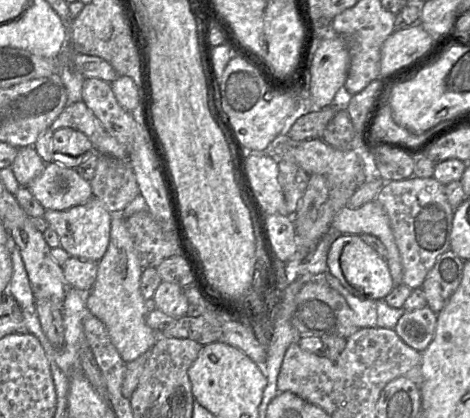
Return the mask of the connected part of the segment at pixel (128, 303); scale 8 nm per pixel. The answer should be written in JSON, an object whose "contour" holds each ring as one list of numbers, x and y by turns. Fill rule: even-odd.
{"contour":[[112,214,109,245,103,258,97,262,96,280,86,303,90,313,105,324,113,345,126,363,148,352,159,337,146,323,150,303,141,294,142,272,126,219,121,214]]}

